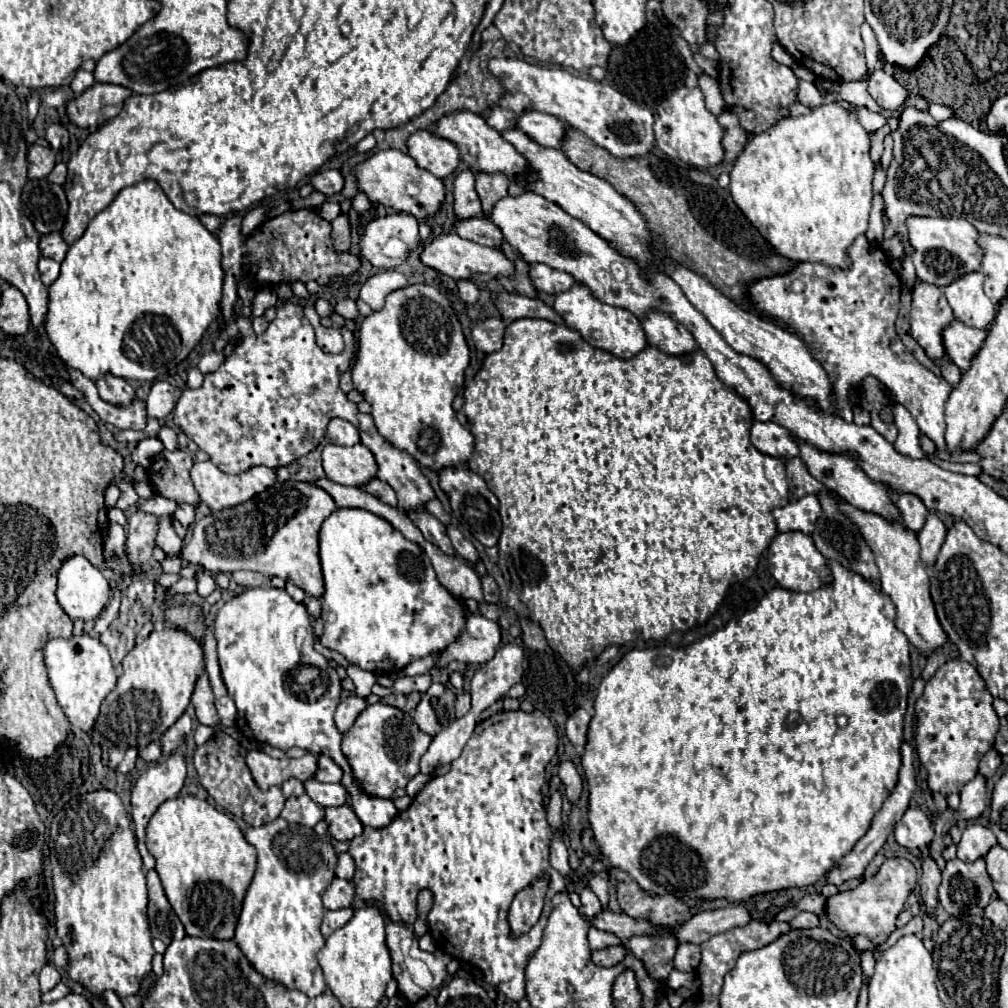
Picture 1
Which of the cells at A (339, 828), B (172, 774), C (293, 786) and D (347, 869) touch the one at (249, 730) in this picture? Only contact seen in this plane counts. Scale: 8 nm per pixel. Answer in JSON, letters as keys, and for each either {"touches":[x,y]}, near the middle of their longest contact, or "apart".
{"A":{"touches":[356,814]},"B":"apart","C":"apart","D":"apart"}

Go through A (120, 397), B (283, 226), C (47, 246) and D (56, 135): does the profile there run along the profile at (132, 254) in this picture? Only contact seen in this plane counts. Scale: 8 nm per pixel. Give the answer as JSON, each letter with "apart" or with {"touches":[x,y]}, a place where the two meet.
{"A":{"touches":[115,375]},"B":{"touches":[222,271]},"C":{"touches":[66,254]},"D":"apart"}

